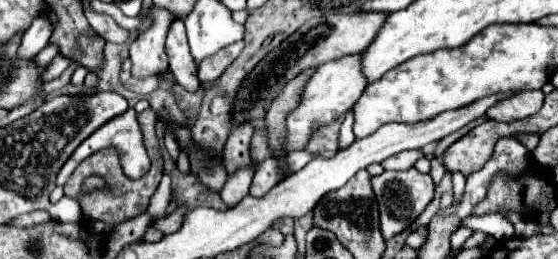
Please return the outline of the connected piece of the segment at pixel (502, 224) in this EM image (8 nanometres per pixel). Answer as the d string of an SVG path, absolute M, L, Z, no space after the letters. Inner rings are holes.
M472 214L466 216L466 220L462 220L462 226L466 228L474 228L474 230L500 230L500 240L504 238L512 238L514 236L514 226L504 218L504 216L496 216L496 214Z

